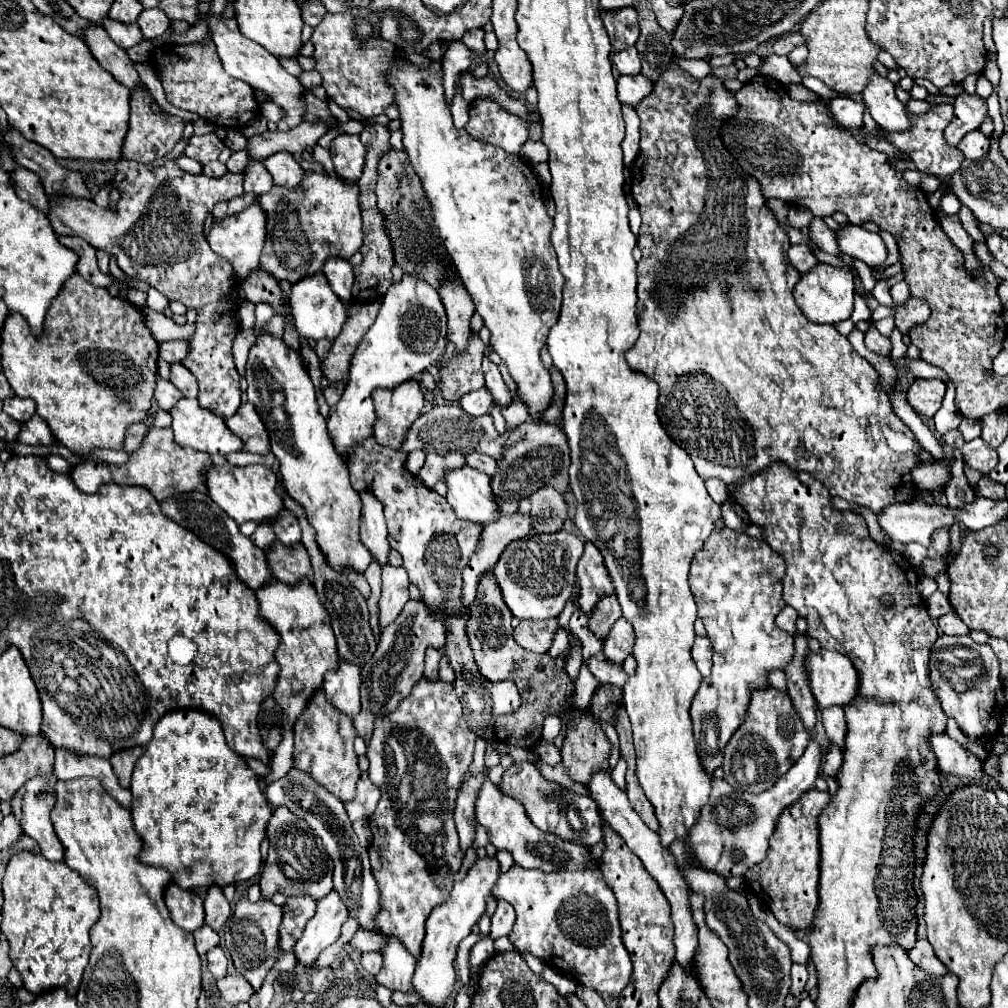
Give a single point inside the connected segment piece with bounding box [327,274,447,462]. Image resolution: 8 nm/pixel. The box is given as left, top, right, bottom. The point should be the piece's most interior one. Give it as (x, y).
(408, 337)

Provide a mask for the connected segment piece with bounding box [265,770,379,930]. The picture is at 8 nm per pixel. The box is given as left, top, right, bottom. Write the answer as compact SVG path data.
M289 770L283 778L271 782L269 788L265 790L265 796L267 796L269 804L287 806L295 816L303 818L311 826L311 830L323 840L327 854L335 862L335 872L333 872L335 890L341 894L343 902L349 906L349 916L357 918L361 928L377 930L373 926L373 918L379 910L377 880L371 874L367 848L359 844L359 838L351 826L351 820L345 814L343 802L339 798L333 798L327 790L321 790L321 786L317 786L317 782L313 782L313 778L309 778L309 774L299 772L299 770Z

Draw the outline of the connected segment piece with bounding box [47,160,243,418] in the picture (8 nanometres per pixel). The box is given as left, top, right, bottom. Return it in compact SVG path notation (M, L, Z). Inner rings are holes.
M125 160L117 166L113 186L121 192L117 212L103 210L87 198L51 198L47 212L51 228L55 234L79 236L95 248L109 252L127 278L147 282L169 300L179 300L187 308L199 310L195 334L189 340L191 352L183 364L199 382L199 406L221 418L233 416L241 406L239 374L231 356L231 344L239 330L239 314L237 308L231 308L227 302L235 284L233 268L209 248L203 222L215 204L233 200L237 192L243 192L243 172L209 178L181 170L175 160L163 166Z

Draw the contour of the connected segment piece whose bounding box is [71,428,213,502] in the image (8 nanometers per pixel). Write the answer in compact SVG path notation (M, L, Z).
M151 428L149 434L145 436L145 446L141 450L135 450L129 454L129 460L121 466L115 464L103 464L103 462L83 462L77 464L71 472L73 482L81 486L85 492L95 492L101 482L117 482L117 484L129 484L129 486L145 486L153 492L157 502L165 502L169 498L175 498L179 494L189 494L189 492L201 492L209 496L205 476L209 468L213 466L209 454L197 452L193 448L183 448L177 446L173 440L173 430L169 428Z

